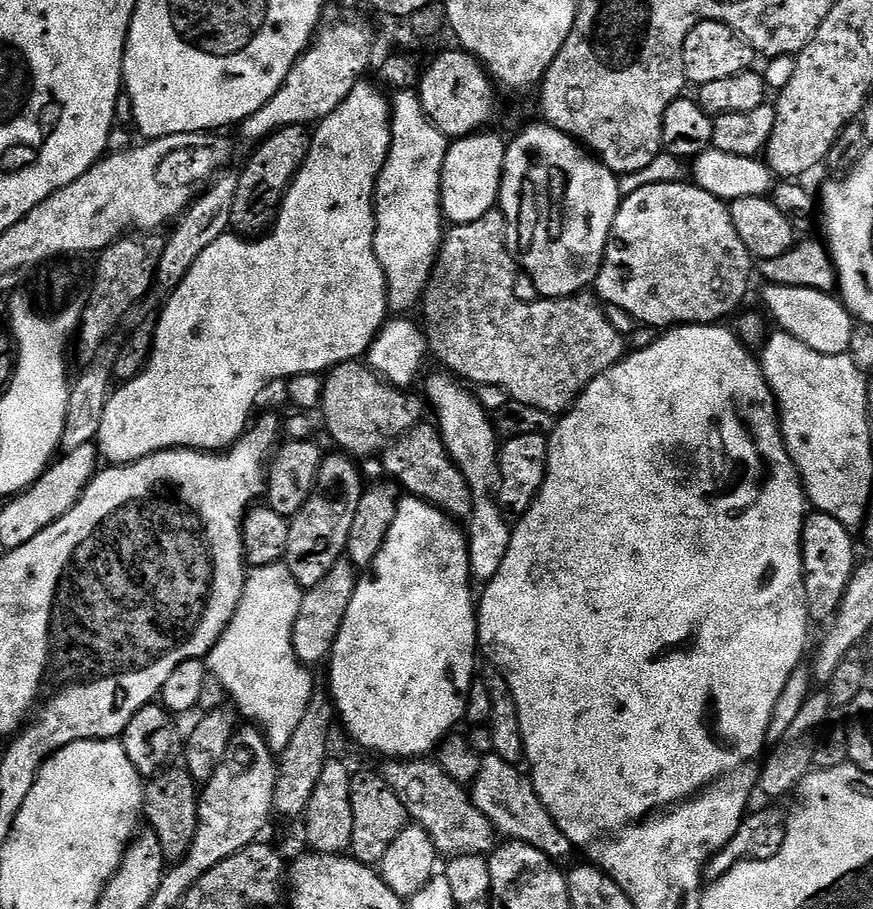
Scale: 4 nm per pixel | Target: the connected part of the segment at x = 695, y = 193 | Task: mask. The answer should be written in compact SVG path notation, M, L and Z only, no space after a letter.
M695 182L687 183L644 184L641 188L634 189L629 196L627 193L621 199L620 208L616 211L616 217L608 235L608 245L604 251L604 260L600 264L600 273L596 275L594 292L609 309L615 310L625 317L633 316L633 321L637 325L648 325L659 330L667 330L681 324L715 324L727 321L724 319L743 302L744 295L748 292L748 283L751 282L752 276L754 280L754 257L742 242L742 238L738 238L738 230L734 230L731 207L725 201L719 200L714 194L710 194L706 190L699 188Z

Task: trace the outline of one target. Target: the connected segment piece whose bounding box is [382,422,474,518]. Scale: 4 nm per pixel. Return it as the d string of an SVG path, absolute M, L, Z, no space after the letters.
M421 422L406 434L402 434L389 448L384 449L383 460L385 470L393 476L389 477L407 495L425 500L453 518L471 516L474 493L468 487L468 480L462 474L462 470L455 460L450 458L444 439L440 437L440 429L435 423Z

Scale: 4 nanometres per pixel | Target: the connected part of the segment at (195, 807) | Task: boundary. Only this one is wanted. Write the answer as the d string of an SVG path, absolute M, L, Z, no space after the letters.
M169 766L145 783L142 816L146 824L148 820L147 827L158 838L165 861L179 862L190 850L200 825L199 809L198 781L183 766Z

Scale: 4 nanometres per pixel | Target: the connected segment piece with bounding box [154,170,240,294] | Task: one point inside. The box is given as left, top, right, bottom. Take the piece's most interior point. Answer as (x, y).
(209, 217)

